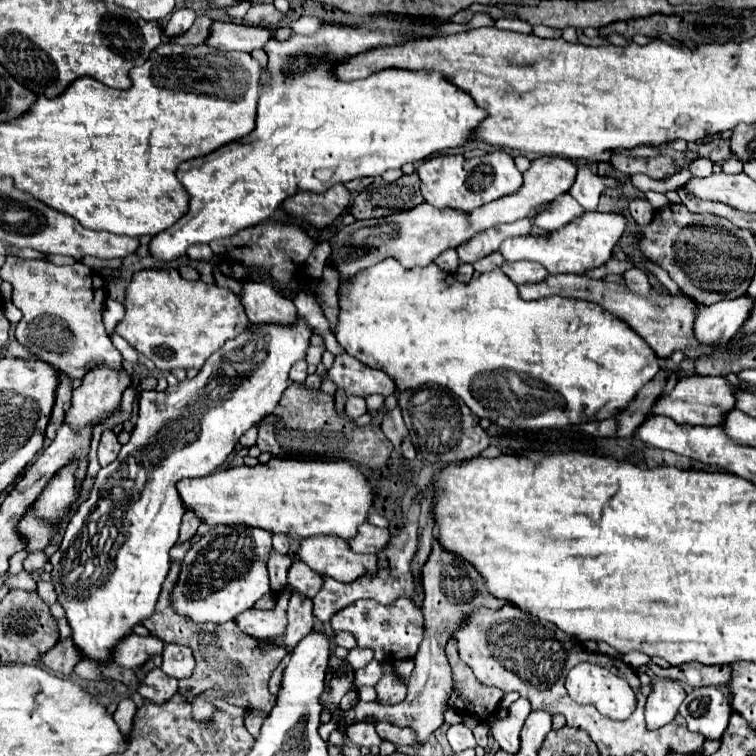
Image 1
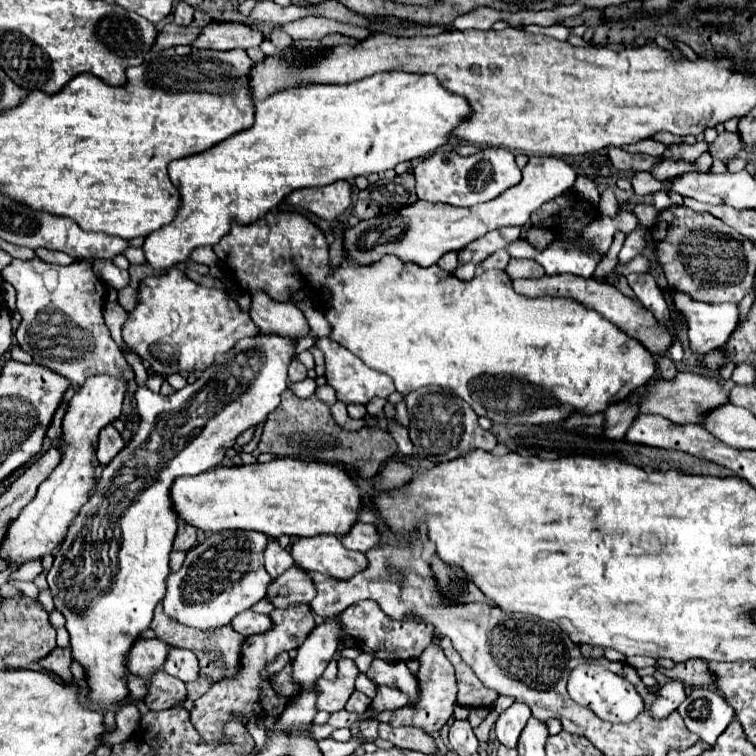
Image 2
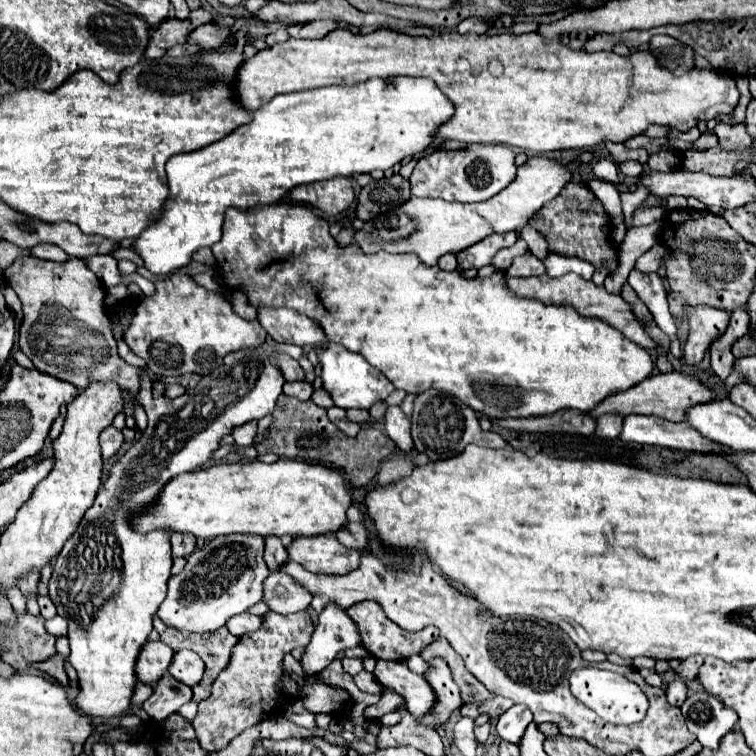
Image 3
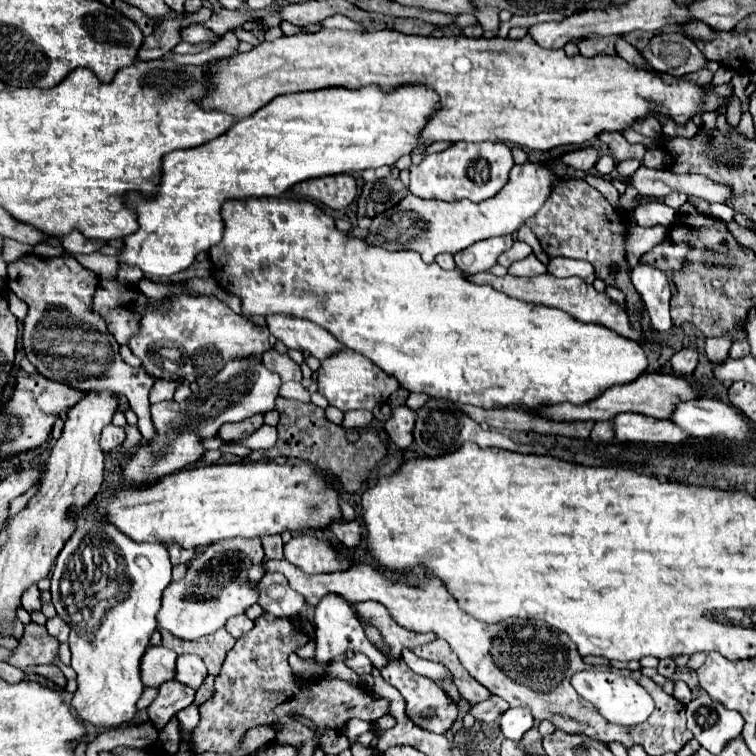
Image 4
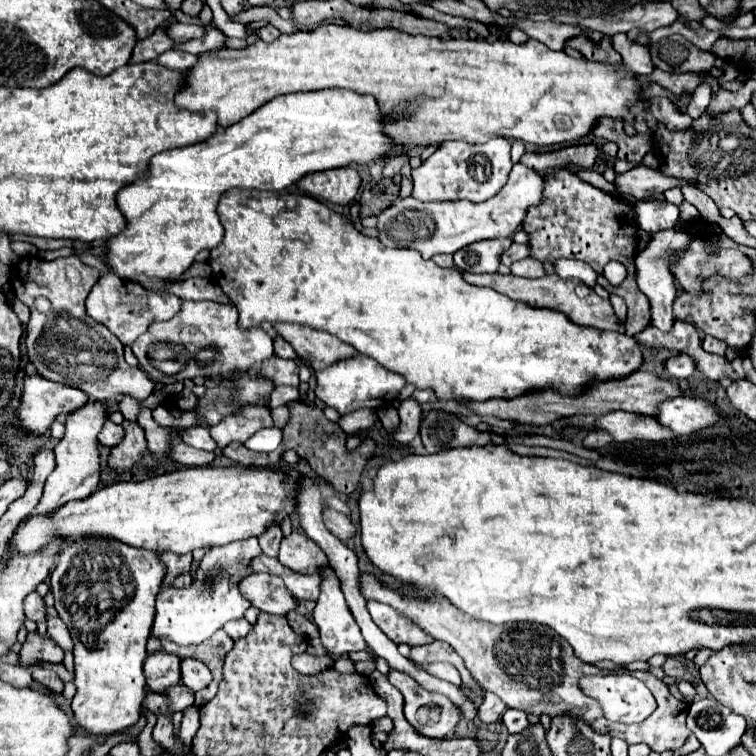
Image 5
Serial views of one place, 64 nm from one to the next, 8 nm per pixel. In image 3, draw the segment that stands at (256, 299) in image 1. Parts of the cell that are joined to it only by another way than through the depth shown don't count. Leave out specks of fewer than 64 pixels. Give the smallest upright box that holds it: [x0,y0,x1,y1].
[258,308,326,346]

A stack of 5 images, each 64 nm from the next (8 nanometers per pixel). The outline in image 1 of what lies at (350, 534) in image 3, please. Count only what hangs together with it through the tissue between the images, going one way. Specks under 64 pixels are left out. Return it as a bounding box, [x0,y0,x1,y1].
[348,522,390,554]

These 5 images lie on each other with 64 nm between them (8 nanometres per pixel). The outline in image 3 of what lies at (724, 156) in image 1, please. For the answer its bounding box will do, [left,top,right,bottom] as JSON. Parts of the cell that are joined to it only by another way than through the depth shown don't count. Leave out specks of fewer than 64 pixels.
[714,121,754,150]

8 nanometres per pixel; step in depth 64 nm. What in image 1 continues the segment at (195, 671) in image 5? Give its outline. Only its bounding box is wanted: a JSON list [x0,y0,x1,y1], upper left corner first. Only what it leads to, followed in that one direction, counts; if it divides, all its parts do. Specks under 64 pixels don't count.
[160,644,196,680]

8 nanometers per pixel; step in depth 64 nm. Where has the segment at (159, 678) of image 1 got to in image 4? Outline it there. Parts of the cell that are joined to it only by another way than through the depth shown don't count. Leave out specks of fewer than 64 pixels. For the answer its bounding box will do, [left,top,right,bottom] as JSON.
[148,680,194,732]

